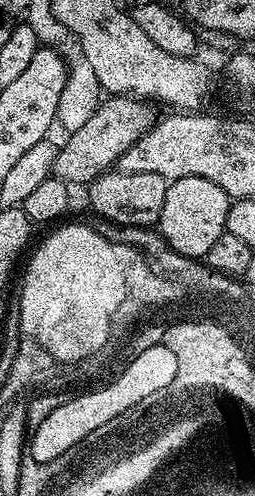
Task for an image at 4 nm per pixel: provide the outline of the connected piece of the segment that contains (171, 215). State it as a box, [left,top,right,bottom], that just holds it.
[157,178,233,258]

